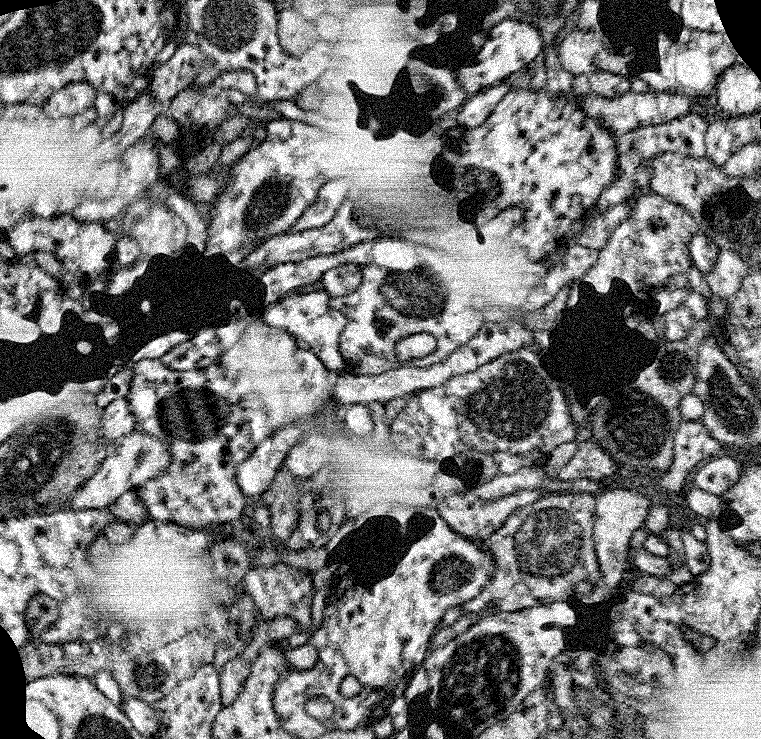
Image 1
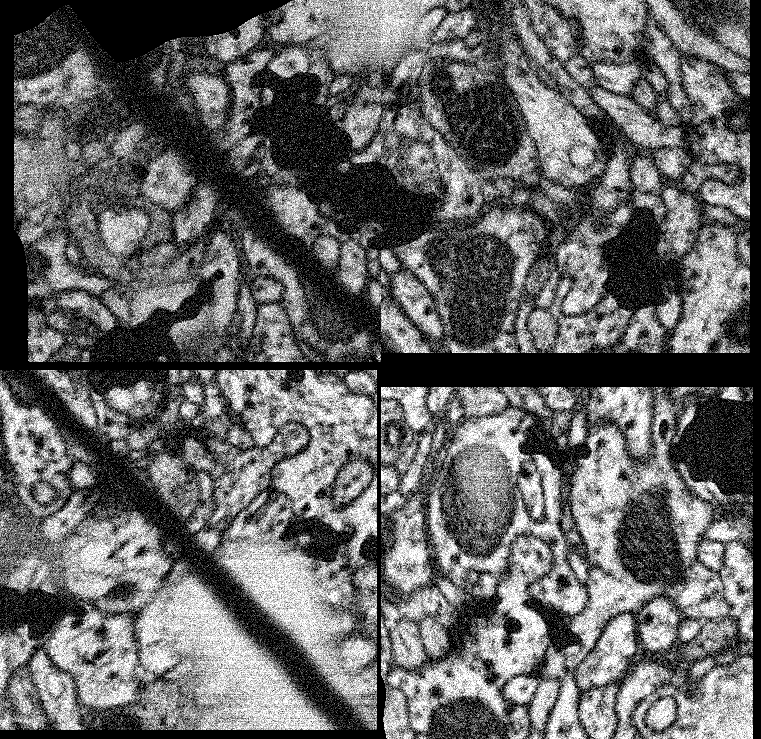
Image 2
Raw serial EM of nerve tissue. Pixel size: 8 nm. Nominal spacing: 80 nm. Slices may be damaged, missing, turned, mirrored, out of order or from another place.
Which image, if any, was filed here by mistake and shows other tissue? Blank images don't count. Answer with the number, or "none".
none

